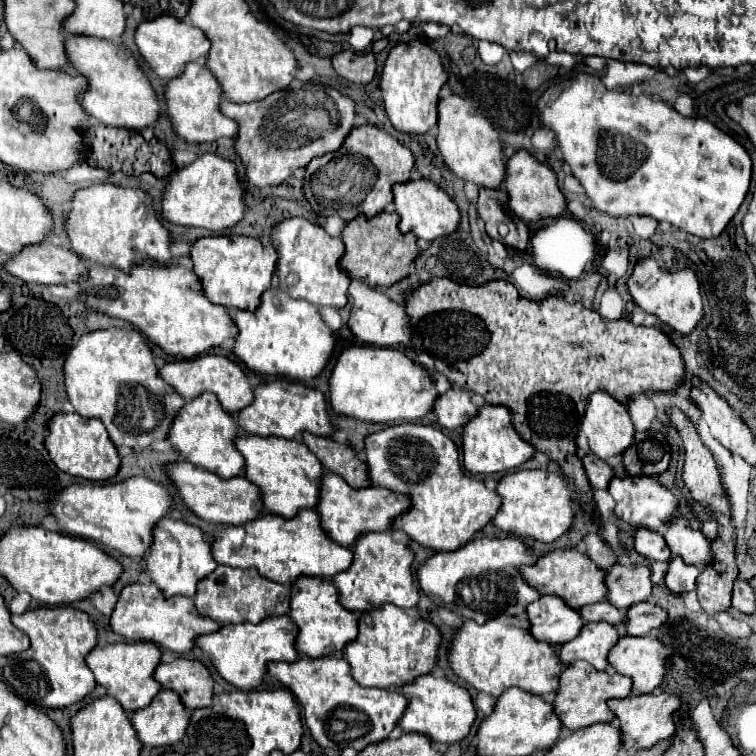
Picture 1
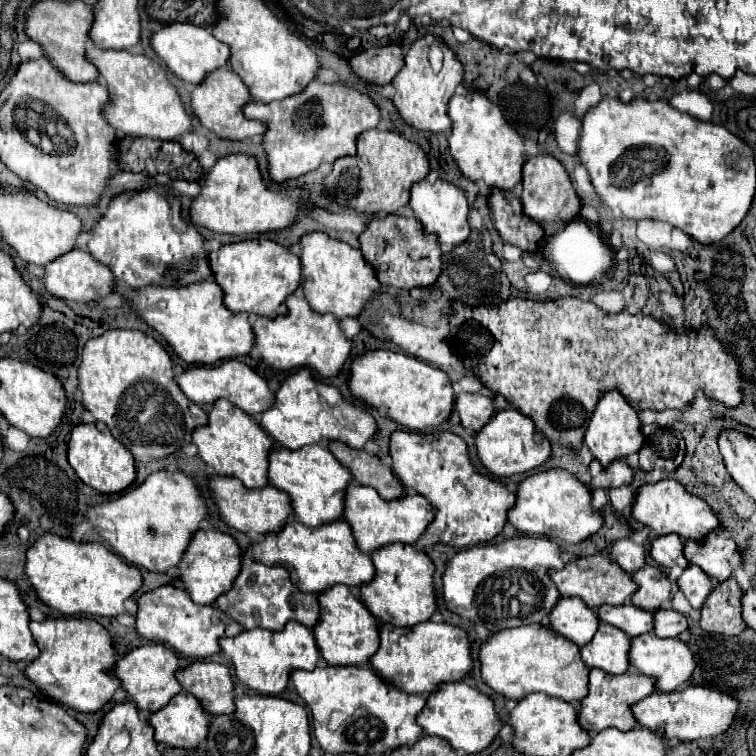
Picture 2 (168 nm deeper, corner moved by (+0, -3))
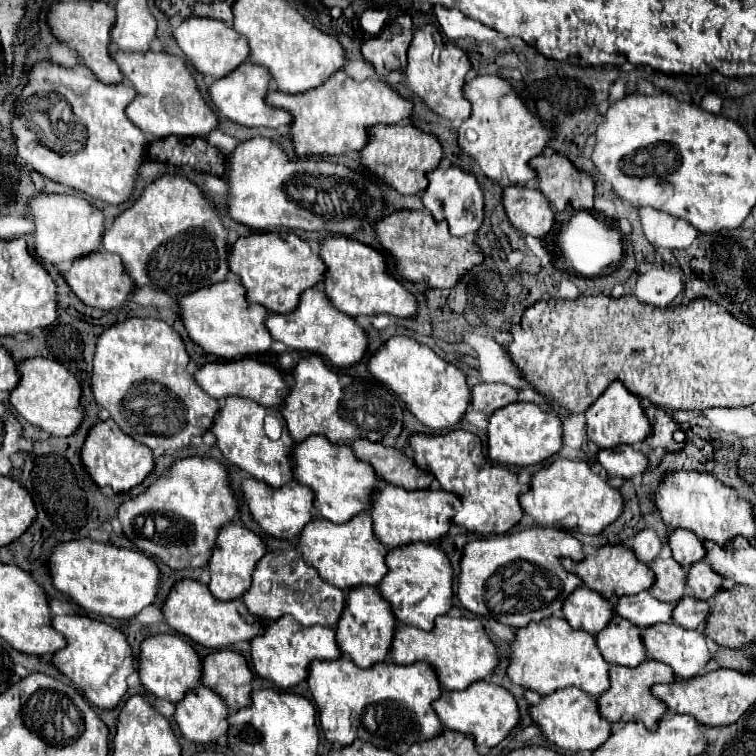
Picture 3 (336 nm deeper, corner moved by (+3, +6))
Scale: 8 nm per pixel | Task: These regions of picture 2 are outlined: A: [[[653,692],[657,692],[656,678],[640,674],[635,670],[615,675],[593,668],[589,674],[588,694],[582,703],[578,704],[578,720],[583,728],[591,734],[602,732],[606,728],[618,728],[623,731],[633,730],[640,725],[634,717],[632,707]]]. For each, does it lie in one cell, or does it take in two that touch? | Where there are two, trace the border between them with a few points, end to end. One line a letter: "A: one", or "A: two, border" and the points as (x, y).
A: one

